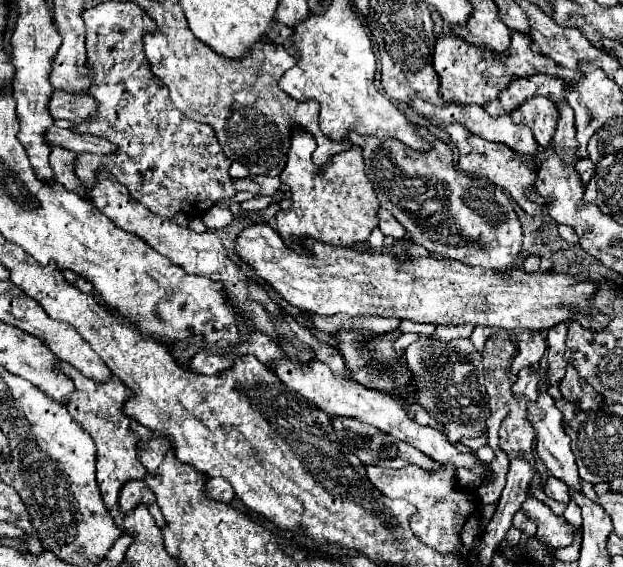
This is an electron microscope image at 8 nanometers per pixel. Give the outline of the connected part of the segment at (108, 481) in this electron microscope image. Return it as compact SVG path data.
M61 363L59 369L63 369L63 373L69 375L75 383L75 393L67 401L67 411L95 441L95 447L97 447L97 485L101 489L107 511L115 519L115 525L123 527L125 515L119 511L119 493L125 483L145 477L147 469L141 465L141 461L137 457L137 447L141 443L153 439L153 431L139 425L139 421L135 421L133 417L127 417L123 413L123 401L127 401L127 397L131 397L131 391L117 377L113 377L107 383L95 383L95 381L89 381L87 377L83 377L69 363Z

